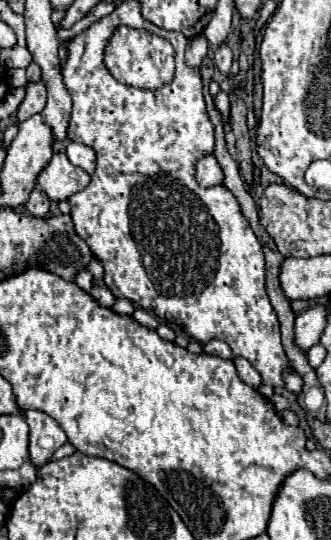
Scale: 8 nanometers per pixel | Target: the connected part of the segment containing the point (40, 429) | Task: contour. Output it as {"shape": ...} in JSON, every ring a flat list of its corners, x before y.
{"shape":[[26,411,24,415,30,427,30,461,36,467,42,467,48,463,50,455,68,439,58,423,44,411]]}

